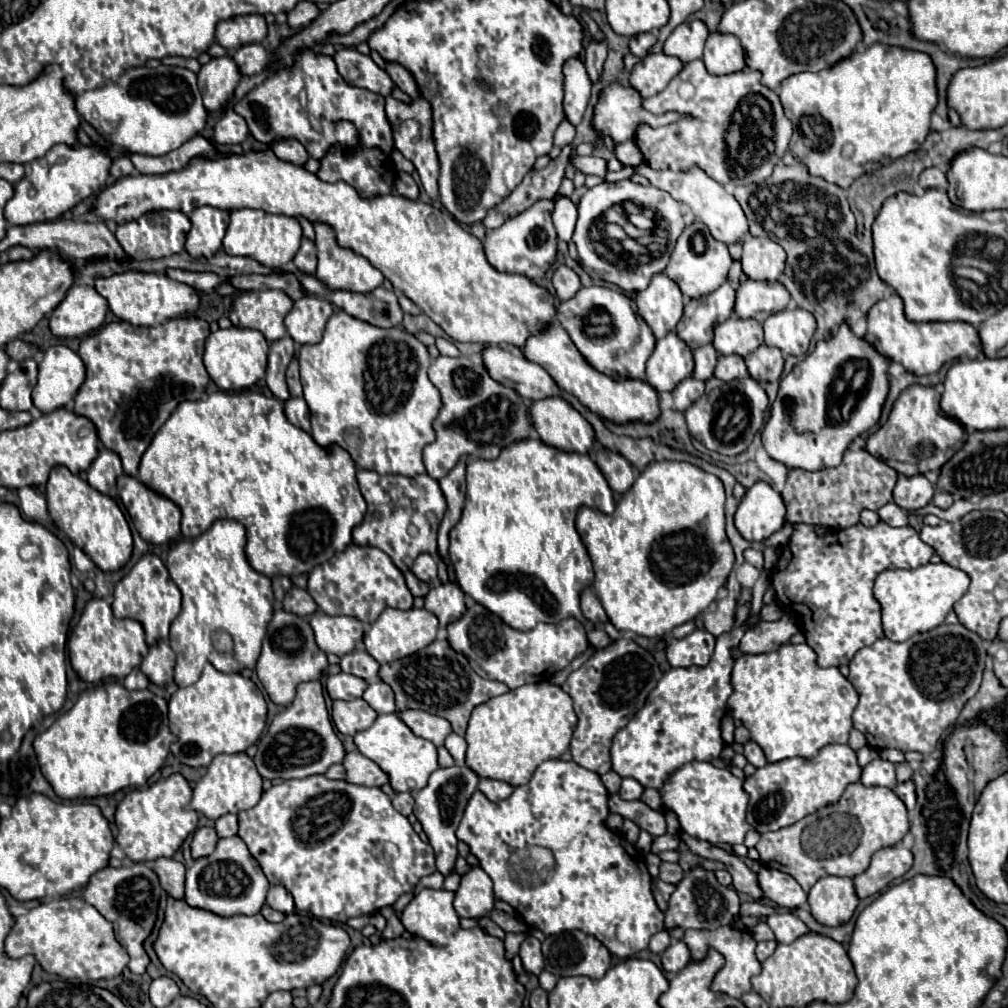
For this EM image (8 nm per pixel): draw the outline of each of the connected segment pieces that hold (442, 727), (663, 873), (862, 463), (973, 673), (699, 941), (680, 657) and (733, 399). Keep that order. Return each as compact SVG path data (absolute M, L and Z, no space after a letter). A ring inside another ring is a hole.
M400 711L398 717L412 729L416 737L428 739L436 747L444 743L448 733L452 733L452 727L444 717L430 715L428 711Z
M662 863L660 865L660 879L666 883L680 883L684 869L678 863Z
M850 447L844 453L844 459L838 467L828 467L814 473L804 469L788 471L788 481L780 491L786 503L786 521L826 525L830 529L852 527L860 523L860 513L864 509L878 511L882 505L892 501L892 491L896 481L898 481L898 473L890 469L884 461L872 457L864 449Z
M944 623L904 643L882 637L862 647L848 665L848 681L860 697L854 727L864 733L872 749L894 747L930 755L940 735L956 723L964 703L978 693L986 659L982 637L962 627L962 623Z
M720 927L716 931L694 931L694 929L688 929L686 931L686 937L684 937L686 945L690 947L690 953L692 953L692 959L698 961L702 959L702 955L706 953L706 949L712 945L716 947L726 963L724 967L716 973L714 981L712 981L712 991L720 991L720 993L726 993L734 999L740 999L746 991L752 991L752 985L750 985L750 979L754 975L760 973L760 961L756 959L754 955L754 949L756 949L756 941L752 939L752 935L748 931L738 931L738 929L732 929L732 927Z
M694 629L686 639L676 639L668 645L668 663L672 667L706 665L714 653L716 637L706 629Z
M694 377L684 379L678 383L672 391L674 397L674 409L686 411L686 425L694 439L698 439L702 445L706 445L710 451L716 451L720 455L738 455L748 449L752 443L756 431L764 423L764 411L768 409L768 395L758 385L758 381L746 377L740 381L722 383L716 377L710 377L706 381L706 393L704 381L698 381ZM700 397L700 399L698 399ZM692 405L692 407L690 407Z

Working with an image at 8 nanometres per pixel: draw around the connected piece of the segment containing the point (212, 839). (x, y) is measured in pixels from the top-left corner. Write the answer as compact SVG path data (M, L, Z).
M202 827L202 829L198 829L198 831L194 833L194 837L192 837L192 843L190 843L190 847L192 847L192 857L198 859L198 857L210 855L210 853L214 851L216 843L218 843L218 835L216 835L216 831L214 831L212 827Z

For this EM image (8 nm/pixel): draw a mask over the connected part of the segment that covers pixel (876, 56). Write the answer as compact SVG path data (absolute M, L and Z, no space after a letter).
M874 43L864 53L852 53L828 69L798 73L784 79L778 95L786 117L794 125L790 153L800 163L806 163L810 175L818 175L840 187L850 187L860 175L916 151L926 139L930 131L930 113L936 107L936 69L926 53Z

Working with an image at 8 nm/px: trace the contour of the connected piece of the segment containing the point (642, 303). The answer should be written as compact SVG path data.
M666 273L654 275L648 289L640 291L636 297L638 313L654 331L656 339L676 329L682 317L682 305L682 291Z

